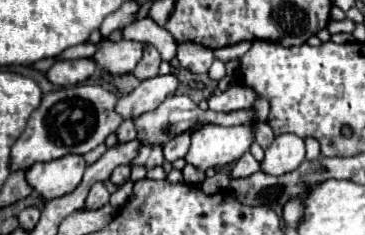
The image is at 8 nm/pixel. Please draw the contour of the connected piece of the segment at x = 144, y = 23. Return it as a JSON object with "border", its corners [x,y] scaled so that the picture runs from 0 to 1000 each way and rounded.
{"border":[[[397,68],[386,85],[370,85],[359,94],[353,111],[337,119],[337,162],[348,170],[375,170],[375,179],[408,179],[419,187],[441,247],[447,255],[468,255],[479,238],[479,204],[485,204],[485,179],[479,162],[468,153],[463,128],[452,128],[447,111],[436,111],[419,77]]]}

